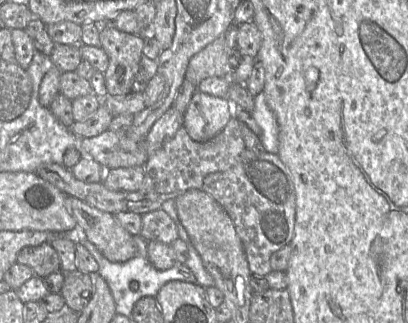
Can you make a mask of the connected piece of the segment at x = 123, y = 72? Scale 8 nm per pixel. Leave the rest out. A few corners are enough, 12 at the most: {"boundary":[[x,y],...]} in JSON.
{"boundary":[[100,26],[108,96],[135,90],[145,37]]}

